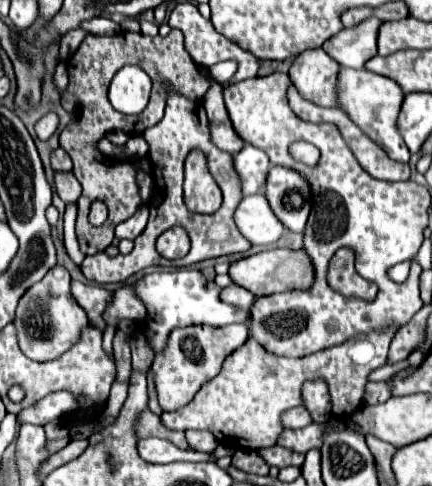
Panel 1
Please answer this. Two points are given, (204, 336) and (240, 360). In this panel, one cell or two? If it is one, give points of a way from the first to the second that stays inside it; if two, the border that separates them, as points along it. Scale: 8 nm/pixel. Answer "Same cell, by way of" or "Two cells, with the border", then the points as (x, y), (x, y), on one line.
Two cells, with the border (174, 412), (192, 402), (200, 388), (208, 380), (211, 380), (220, 373), (224, 360), (232, 352), (241, 348), (246, 343), (246, 340), (249, 339)

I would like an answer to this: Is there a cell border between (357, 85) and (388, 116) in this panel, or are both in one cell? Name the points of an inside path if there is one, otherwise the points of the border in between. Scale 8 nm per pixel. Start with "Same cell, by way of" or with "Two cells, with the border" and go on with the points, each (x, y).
Same cell, by way of (374, 103)

